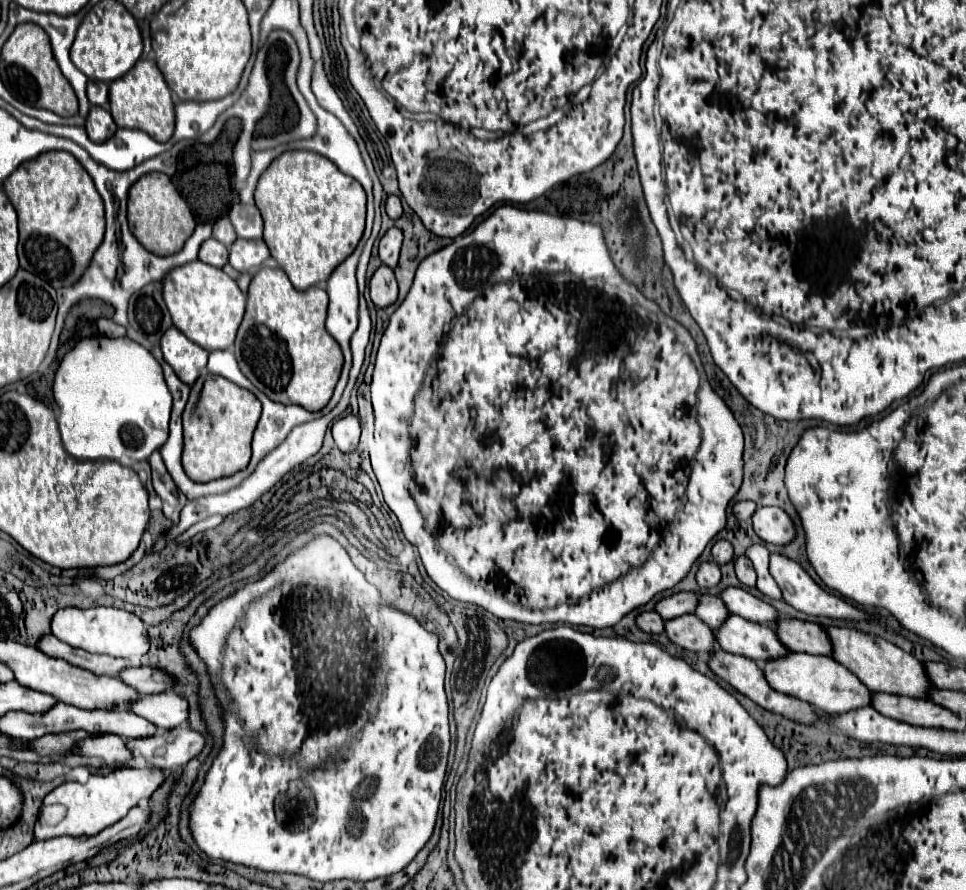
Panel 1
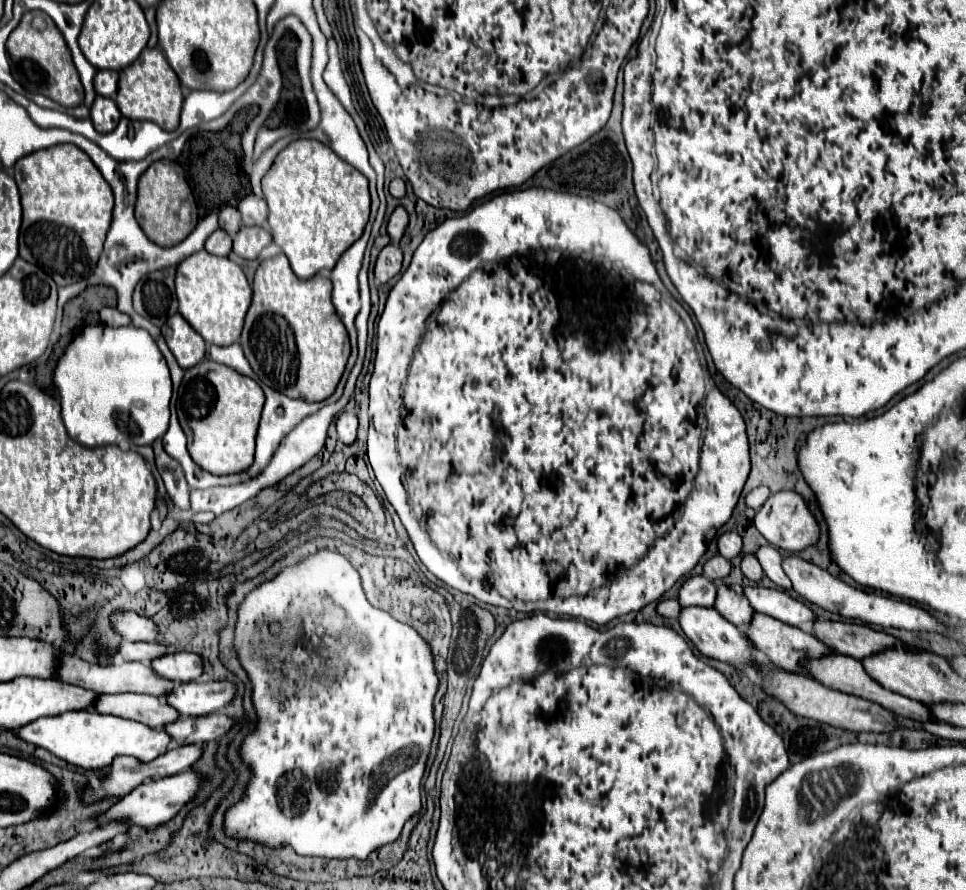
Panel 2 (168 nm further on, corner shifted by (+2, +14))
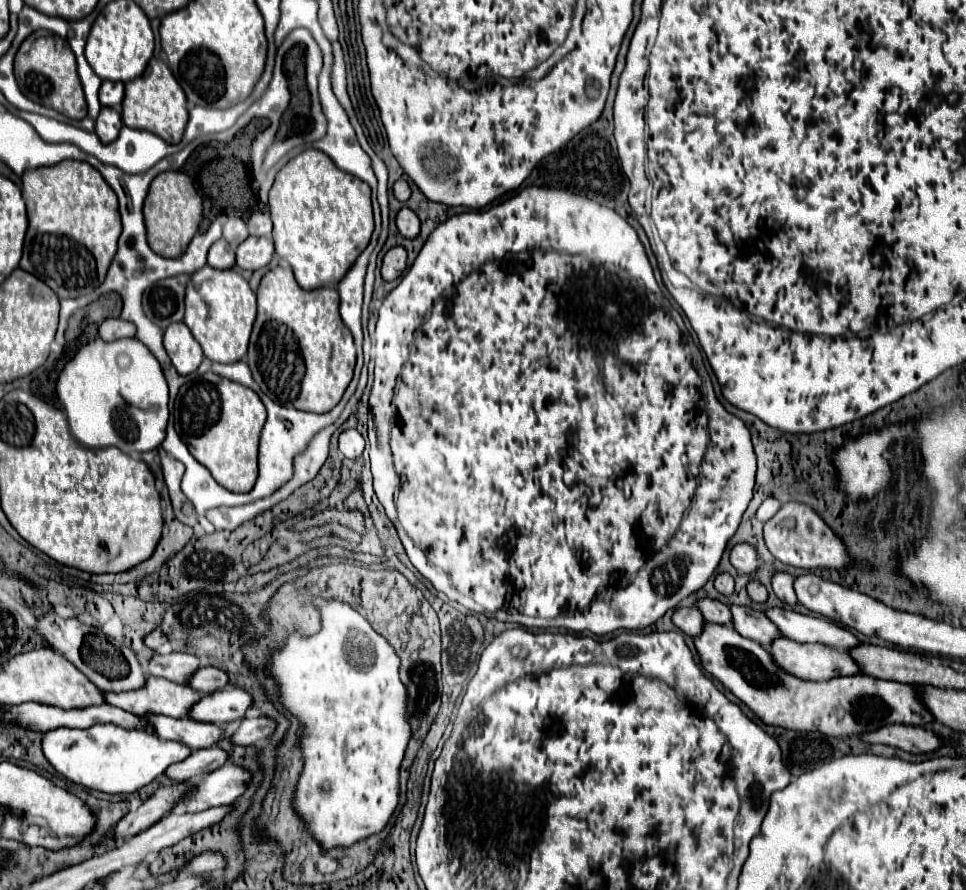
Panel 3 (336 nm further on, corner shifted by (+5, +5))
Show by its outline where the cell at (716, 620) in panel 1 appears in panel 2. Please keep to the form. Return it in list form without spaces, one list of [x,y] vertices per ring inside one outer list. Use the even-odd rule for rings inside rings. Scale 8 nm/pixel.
[[[720,585],[718,593],[716,593],[716,605],[714,609],[724,615],[724,619],[728,619],[732,625],[744,629],[746,623],[752,619],[754,609],[750,607],[748,599],[742,593],[740,585]]]

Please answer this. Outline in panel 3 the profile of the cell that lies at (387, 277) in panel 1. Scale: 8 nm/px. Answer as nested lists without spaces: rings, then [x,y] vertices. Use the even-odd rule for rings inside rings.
[[[395,246],[391,248],[385,258],[383,258],[383,266],[381,266],[381,276],[383,280],[395,280],[403,274],[407,266],[407,250],[403,246]]]

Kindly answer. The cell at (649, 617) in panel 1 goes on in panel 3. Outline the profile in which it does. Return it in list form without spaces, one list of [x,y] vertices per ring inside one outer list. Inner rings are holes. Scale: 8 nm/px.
[[[693,606],[693,608],[679,608],[679,610],[675,610],[675,614],[673,614],[673,624],[675,624],[681,632],[689,634],[691,638],[695,638],[695,636],[701,634],[701,630],[703,630],[703,626],[705,626],[705,618],[703,618],[701,610],[695,608],[695,606]]]

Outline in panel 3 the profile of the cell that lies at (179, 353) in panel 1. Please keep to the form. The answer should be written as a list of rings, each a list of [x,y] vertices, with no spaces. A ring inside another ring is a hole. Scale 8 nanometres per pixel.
[[[177,322],[165,330],[165,350],[175,366],[175,370],[181,376],[187,376],[195,372],[203,360],[203,350],[193,338],[191,330],[183,324]]]

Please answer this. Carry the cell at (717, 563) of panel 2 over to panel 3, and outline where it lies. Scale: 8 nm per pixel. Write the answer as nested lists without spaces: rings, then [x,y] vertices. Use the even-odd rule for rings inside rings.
[[[727,572],[725,574],[719,574],[715,578],[715,588],[717,588],[717,592],[721,592],[725,596],[731,596],[733,590],[735,590],[735,582],[733,582],[731,574],[727,574]]]

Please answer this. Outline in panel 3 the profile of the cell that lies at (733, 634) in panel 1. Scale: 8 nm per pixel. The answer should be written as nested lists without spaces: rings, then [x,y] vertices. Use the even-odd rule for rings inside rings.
[[[779,638],[771,644],[769,652],[783,670],[805,680],[821,682],[861,672],[849,652],[825,644],[799,644],[789,638]]]

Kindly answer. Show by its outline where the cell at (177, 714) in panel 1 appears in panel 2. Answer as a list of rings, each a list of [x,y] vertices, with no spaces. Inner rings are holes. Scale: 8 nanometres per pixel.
[[[202,674],[190,683],[182,683],[170,693],[166,701],[174,705],[180,715],[206,715],[226,707],[234,697],[234,685],[228,681],[216,681],[210,675]]]

